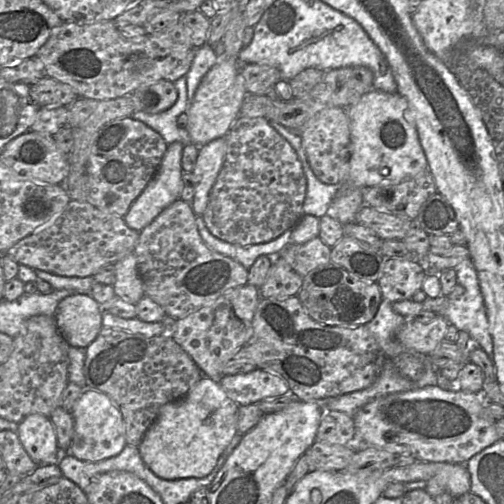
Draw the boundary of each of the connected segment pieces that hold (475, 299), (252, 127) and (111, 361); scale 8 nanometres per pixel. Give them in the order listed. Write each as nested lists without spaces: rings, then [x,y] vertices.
[[[470,258],[465,259],[455,268],[457,283],[465,288],[465,292],[457,299],[440,295],[436,298],[427,297],[423,302],[415,302],[412,299],[392,303],[393,310],[405,318],[412,318],[422,310],[433,311],[444,317],[449,324],[457,327],[459,331],[465,331],[472,338],[472,342],[481,347],[493,361],[493,340],[490,335],[489,322],[486,315],[483,295],[480,289],[478,275]]]
[[[238,116],[226,135],[225,160],[202,217],[209,231],[223,241],[237,245],[266,243],[293,229],[304,216],[306,187],[306,176],[297,153],[270,122],[264,117]]]
[[[103,326],[96,339],[86,348],[84,376],[87,388],[101,391],[114,401],[123,416],[126,443],[138,447],[160,409],[184,397],[203,374],[194,360],[168,333],[147,337]]]

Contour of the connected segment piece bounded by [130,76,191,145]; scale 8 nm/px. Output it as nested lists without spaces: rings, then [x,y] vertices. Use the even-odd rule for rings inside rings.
[[[182,76],[177,79],[174,85],[178,98],[175,104],[168,110],[156,114],[135,111],[130,117],[143,122],[158,132],[168,145],[173,142],[180,142],[186,145],[191,143],[188,130],[179,127],[177,124],[178,117],[182,113],[187,112],[188,109],[186,77]]]

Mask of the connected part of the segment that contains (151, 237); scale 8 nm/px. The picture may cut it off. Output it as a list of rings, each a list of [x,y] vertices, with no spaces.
[[[181,199],[166,207],[139,232],[134,253],[143,282],[144,294],[159,304],[166,315],[180,319],[206,306],[233,288],[248,284],[248,269],[230,257],[211,249],[201,238],[196,215],[189,202]]]

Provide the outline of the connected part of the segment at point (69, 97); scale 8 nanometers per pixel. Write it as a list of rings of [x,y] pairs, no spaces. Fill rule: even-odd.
[[[44,77],[36,84],[30,85],[33,101],[41,107],[69,107],[78,96],[67,84],[50,77]]]

